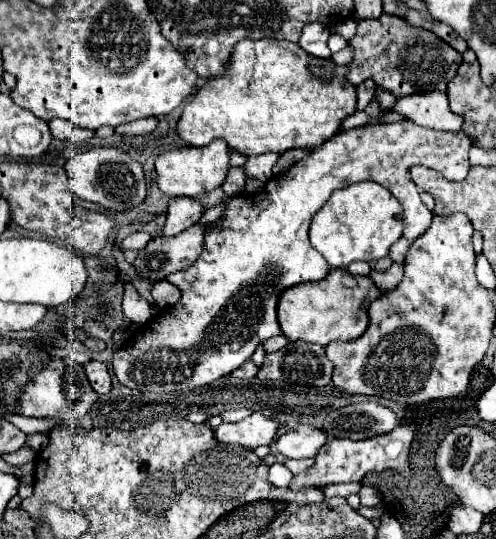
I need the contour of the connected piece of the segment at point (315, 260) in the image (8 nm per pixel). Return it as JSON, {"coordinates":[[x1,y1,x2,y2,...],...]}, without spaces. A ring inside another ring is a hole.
{"coordinates":[[408,119,396,123,372,123,336,133,324,145,312,149,306,159,294,163,284,175,272,177,260,193,242,193,238,197,224,199,222,215,204,233,204,247,198,259,188,269,166,277,182,291,180,301,166,309,166,313,160,313,146,329,132,335,132,341,114,353,114,375,124,387,152,393,190,391,230,375,252,357,260,343,282,335,280,323,276,319,276,307,282,291,304,281,320,281,330,273,328,263,324,263,318,251,310,245,308,227,314,213,326,203,332,191,344,189,358,181,376,181,384,185,402,203,404,237,414,241,430,227,432,213,420,201,420,193,410,179,410,169,414,165,424,165,436,169,442,175,448,175,450,181,462,181,470,169,470,147,472,141,462,131,436,131,416,125]]}

